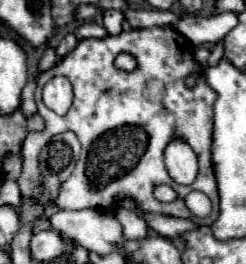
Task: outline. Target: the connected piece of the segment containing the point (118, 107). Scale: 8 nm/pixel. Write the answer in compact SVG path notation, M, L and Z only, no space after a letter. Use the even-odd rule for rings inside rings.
M152 27L152 29L132 29L132 31L122 31L120 35L112 37L104 37L104 39L84 39L78 43L78 47L68 53L58 65L54 65L52 69L40 73L38 77L38 85L34 91L36 97L36 105L38 105L38 113L44 117L46 121L46 129L42 133L28 133L28 137L22 143L22 173L18 177L18 185L20 185L20 193L24 199L40 199L44 195L44 181L42 181L42 161L40 161L40 151L44 149L44 145L62 131L74 131L76 137L80 139L82 145L82 159L80 163L74 167L72 175L60 183L58 195L54 197L54 205L62 207L62 209L96 209L96 211L114 211L120 203L122 197L132 197L138 205L138 209L142 213L160 213L160 215L170 215L170 217L186 217L192 219L198 225L212 225L218 219L218 187L216 187L216 179L214 179L214 171L212 171L212 101L216 99L216 93L212 93L212 89L208 89L208 85L204 85L202 79L202 71L198 71L198 85L194 87L194 91L184 87L184 77L186 73L198 71L198 65L194 63L192 57L192 43L188 39L184 39L176 29L172 27ZM120 53L132 53L138 59L138 69L132 73L120 71L114 67L114 57ZM56 75L64 75L70 79L72 87L74 87L74 101L70 111L60 117L54 111L50 111L44 103L42 103L42 87L46 85L46 81L50 81ZM178 135L184 141L188 141L188 145L194 149L194 153L198 155L200 161L200 171L198 177L192 185L178 185L170 179L166 167L164 167L164 147L168 145L168 141ZM156 185L170 185L176 193L178 199L172 203L160 203L152 193ZM190 191L204 191L210 201L212 201L212 213L204 219L196 217L190 213L190 209L184 203L184 195L188 195Z

